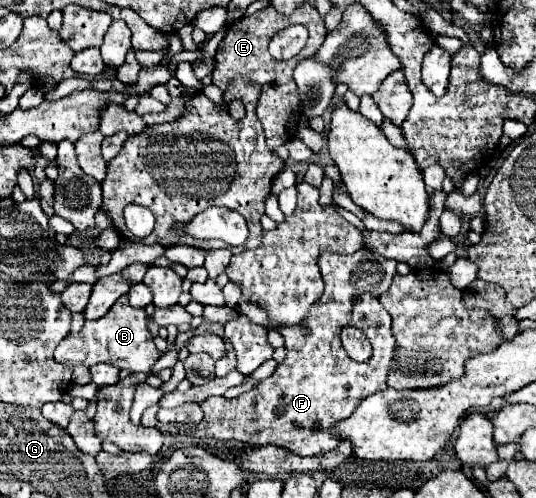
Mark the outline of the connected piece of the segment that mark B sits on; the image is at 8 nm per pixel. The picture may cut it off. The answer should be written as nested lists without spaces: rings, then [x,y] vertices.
[[[127,296],[119,298],[103,318],[95,320],[93,326],[83,326],[81,332],[73,338],[73,342],[61,342],[55,350],[55,360],[65,366],[93,366],[99,362],[107,362],[133,374],[151,374],[153,364],[159,360],[159,356],[161,354],[155,348],[153,336],[147,330],[145,308],[133,308]]]

